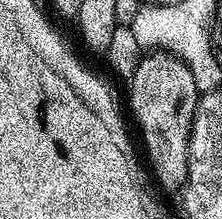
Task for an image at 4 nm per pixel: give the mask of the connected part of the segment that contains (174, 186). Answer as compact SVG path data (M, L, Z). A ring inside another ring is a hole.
M152 49L141 54L138 69L130 81L128 103L144 138L144 151L152 162L156 179L168 191L179 192L188 180L188 154L192 122L196 116L198 92L194 73L179 56L168 50Z

